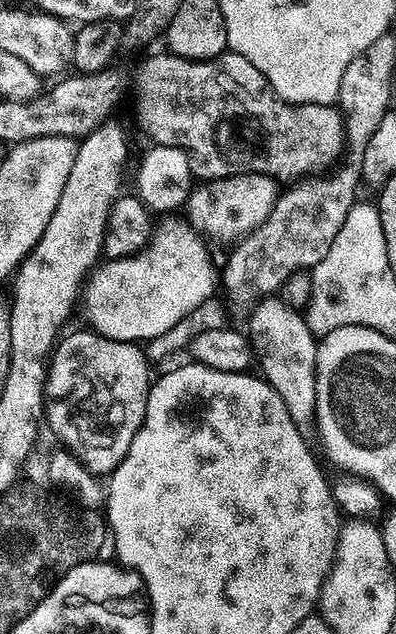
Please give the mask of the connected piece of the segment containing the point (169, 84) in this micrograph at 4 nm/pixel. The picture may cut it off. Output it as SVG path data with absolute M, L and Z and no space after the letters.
M226 50L224 55L216 55L213 59L184 59L172 53L164 54L153 56L144 65L141 75L137 79L141 127L153 138L154 144L163 147L178 147L189 159L189 167L198 180L226 179L229 175L266 175L278 184L293 185L298 181L308 180L310 177L324 176L330 169L338 166L338 164L336 165L337 158L340 157L345 143L347 144L347 136L346 120L336 106L289 103L286 99L278 99L269 82L263 77L263 73L259 73L259 69L255 69L255 65L251 65L251 61L247 61L247 57L236 55L230 50Z

